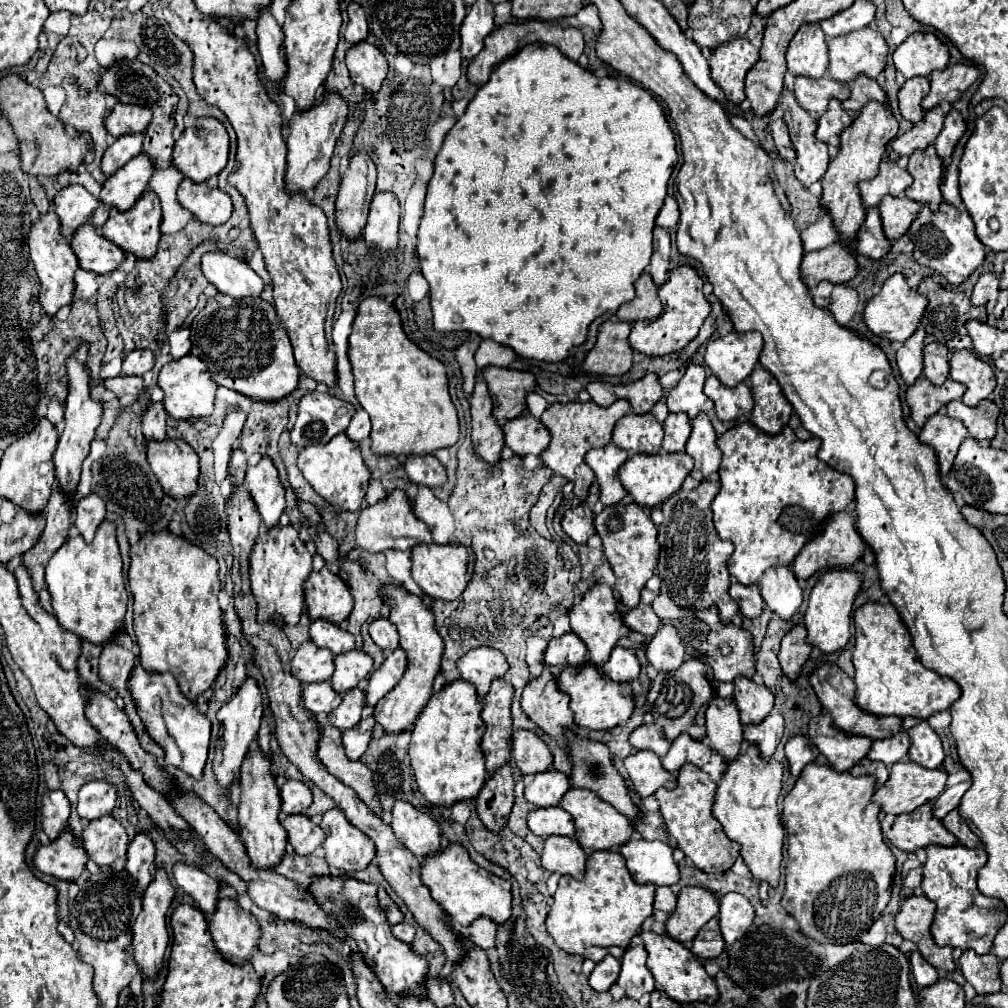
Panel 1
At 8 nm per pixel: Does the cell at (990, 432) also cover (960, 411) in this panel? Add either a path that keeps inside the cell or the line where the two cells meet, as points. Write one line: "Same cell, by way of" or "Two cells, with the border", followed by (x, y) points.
Same cell, by way of (979, 422)

